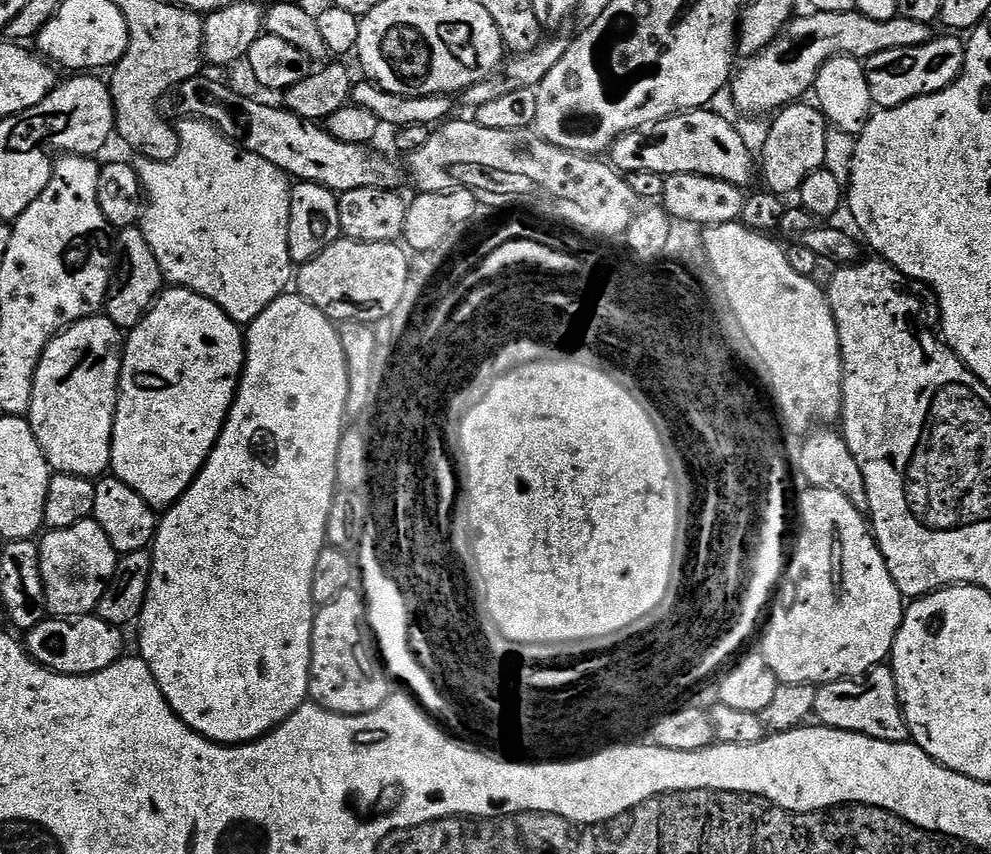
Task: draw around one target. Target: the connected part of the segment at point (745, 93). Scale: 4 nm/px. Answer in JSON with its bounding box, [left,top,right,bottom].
[730,10,933,112]

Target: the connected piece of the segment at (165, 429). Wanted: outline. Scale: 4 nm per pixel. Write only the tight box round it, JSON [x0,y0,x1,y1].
[111,286,246,510]

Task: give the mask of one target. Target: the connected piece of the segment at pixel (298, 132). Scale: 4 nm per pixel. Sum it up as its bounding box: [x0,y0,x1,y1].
[178,74,406,194]

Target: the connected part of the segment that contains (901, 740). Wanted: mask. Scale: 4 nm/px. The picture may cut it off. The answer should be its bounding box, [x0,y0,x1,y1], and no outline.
[814,666,910,744]

